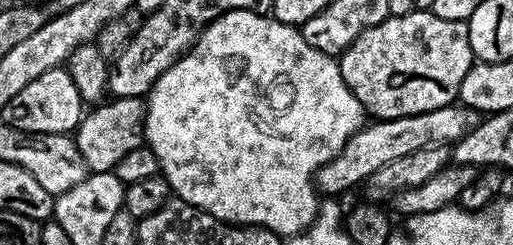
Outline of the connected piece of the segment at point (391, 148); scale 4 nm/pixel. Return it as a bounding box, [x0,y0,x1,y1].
[314,105,481,196]

